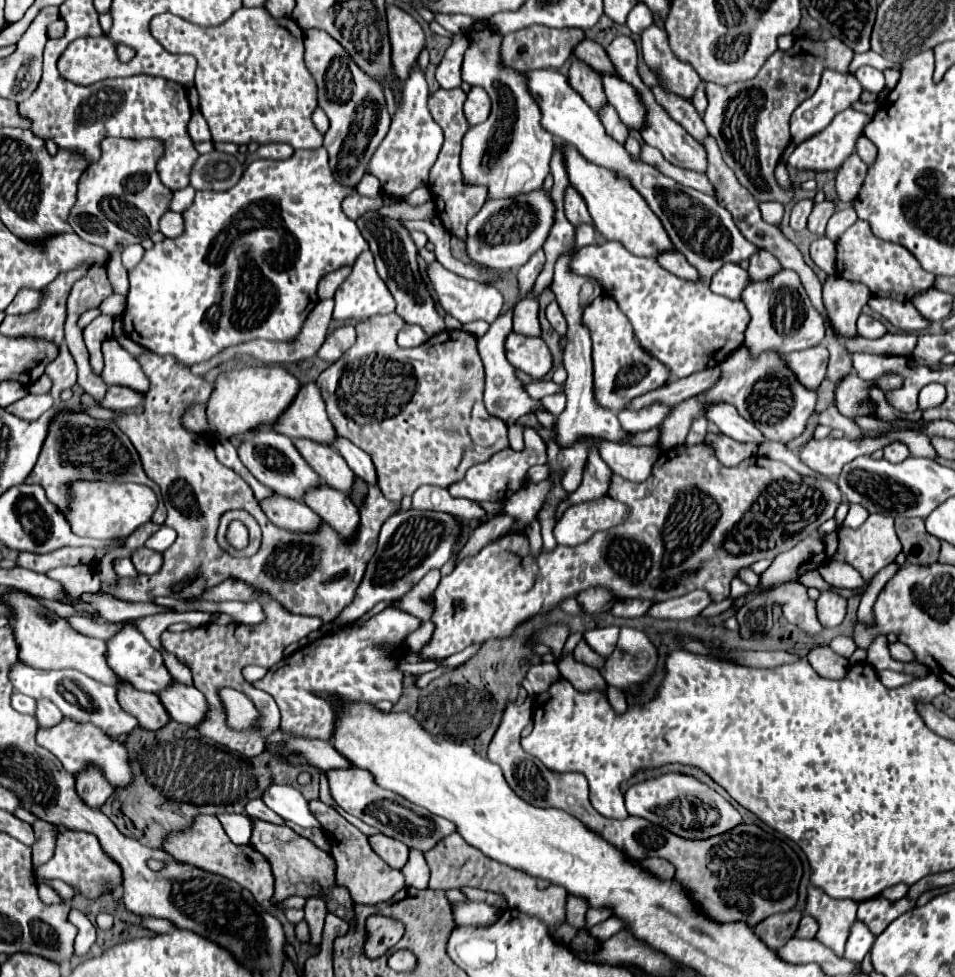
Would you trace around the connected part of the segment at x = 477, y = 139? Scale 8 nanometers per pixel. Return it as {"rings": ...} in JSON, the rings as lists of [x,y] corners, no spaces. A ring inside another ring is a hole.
{"rings":[[[474,21],[468,35],[474,43],[464,53],[462,79],[468,85],[480,85],[492,99],[490,117],[468,129],[462,141],[462,181],[466,185],[482,185],[488,189],[488,199],[512,199],[538,191],[550,173],[554,153],[554,137],[540,125],[540,109],[526,89],[526,79],[514,69],[500,69],[502,35],[490,31],[482,21]]]}

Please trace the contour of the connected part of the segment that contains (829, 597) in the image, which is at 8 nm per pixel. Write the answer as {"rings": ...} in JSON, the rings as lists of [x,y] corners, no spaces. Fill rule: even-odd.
{"rings":[[[822,591],[816,601],[816,609],[824,627],[836,627],[846,615],[846,599],[836,591]]]}

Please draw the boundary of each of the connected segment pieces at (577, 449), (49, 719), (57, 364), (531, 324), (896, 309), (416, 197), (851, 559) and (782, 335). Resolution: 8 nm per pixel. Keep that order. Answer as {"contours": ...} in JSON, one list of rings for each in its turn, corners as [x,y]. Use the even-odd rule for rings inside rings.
{"contours":[[[[538,427],[536,433],[544,439],[546,447],[548,447],[548,467],[552,469],[552,475],[558,471],[558,469],[564,469],[564,477],[562,477],[562,485],[568,493],[574,493],[580,483],[582,483],[582,471],[584,471],[584,465],[586,465],[586,459],[588,459],[588,453],[590,453],[590,443],[592,443],[592,437],[582,437],[578,439],[578,443],[574,443],[572,447],[558,447],[558,443],[554,443],[554,435],[556,435],[556,429],[546,429],[546,427]]],[[[38,699],[36,701],[36,715],[34,717],[36,717],[36,721],[38,721],[40,727],[52,727],[52,725],[60,723],[62,713],[48,699]]],[[[66,343],[60,345],[58,357],[46,365],[46,375],[54,381],[52,391],[50,391],[50,395],[54,397],[54,405],[62,407],[58,387],[72,387],[76,383],[76,363],[74,363]]],[[[524,297],[514,307],[514,331],[522,335],[540,335],[538,299]]],[[[872,297],[868,301],[868,305],[902,331],[920,331],[920,329],[926,329],[930,325],[918,311],[914,311],[914,307],[910,307],[908,301],[900,303],[894,299]]],[[[420,187],[418,191],[414,191],[414,193],[410,193],[410,195],[406,197],[406,203],[410,203],[410,205],[422,205],[422,203],[426,203],[428,199],[430,199],[428,189],[426,189],[426,187]]],[[[870,515],[858,529],[840,527],[824,539],[824,545],[826,545],[828,559],[850,563],[852,567],[856,567],[860,571],[860,575],[866,581],[870,581],[882,567],[890,565],[896,559],[898,551],[902,549],[900,541],[896,537],[896,531],[894,531],[894,519],[886,517],[886,515]]],[[[782,269],[768,281],[748,285],[742,293],[742,301],[746,303],[752,315],[744,339],[744,345],[752,357],[758,357],[766,351],[778,351],[780,355],[786,355],[792,351],[802,351],[820,345],[824,339],[824,317],[810,303],[808,293],[804,291],[796,271]]]]}

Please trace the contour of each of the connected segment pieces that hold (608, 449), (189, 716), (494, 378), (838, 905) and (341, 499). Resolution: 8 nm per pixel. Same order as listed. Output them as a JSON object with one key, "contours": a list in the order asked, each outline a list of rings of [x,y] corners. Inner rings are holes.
{"contours":[[[[600,441],[598,453],[612,473],[618,473],[628,481],[644,481],[658,459],[658,451],[654,447],[620,447],[610,441]]],[[[176,679],[174,683],[170,683],[170,687],[158,693],[158,699],[162,699],[162,705],[166,707],[170,719],[186,727],[196,727],[208,709],[204,695],[196,691],[196,687],[184,685]]],[[[506,313],[506,315],[500,315],[488,329],[488,333],[484,337],[478,339],[478,351],[480,351],[480,357],[484,361],[484,369],[486,369],[486,391],[484,391],[484,405],[486,409],[494,415],[494,417],[500,417],[506,425],[512,425],[516,423],[518,417],[530,413],[532,409],[544,409],[544,405],[540,401],[532,401],[524,389],[522,389],[522,383],[518,381],[516,373],[514,373],[514,367],[508,363],[506,355],[504,355],[504,339],[508,335],[508,331],[512,331],[512,313]]],[[[808,889],[806,913],[818,921],[816,939],[826,943],[838,957],[844,955],[844,943],[856,921],[856,907],[858,903],[852,899],[832,899],[820,889]]],[[[322,485],[318,487],[318,491],[310,491],[304,503],[308,503],[320,515],[320,519],[332,525],[346,541],[350,541],[356,535],[360,515],[358,507],[350,501],[346,493]]]]}

